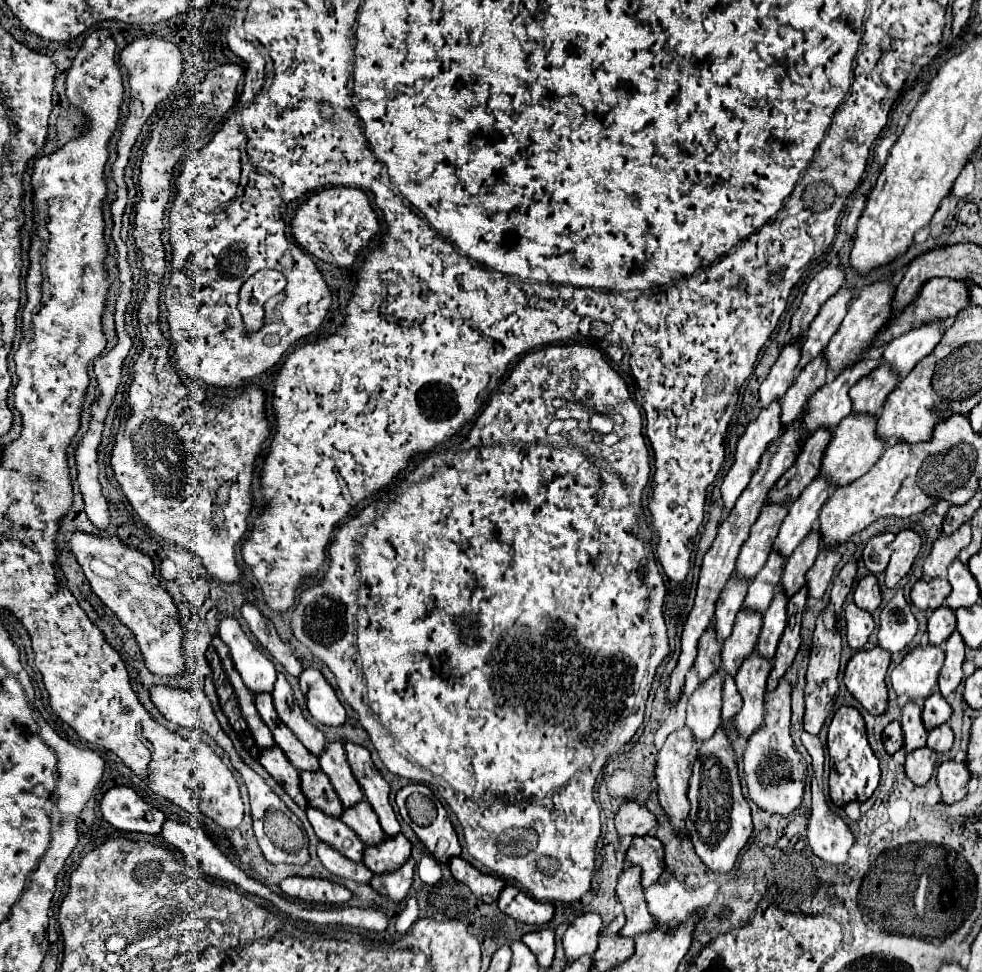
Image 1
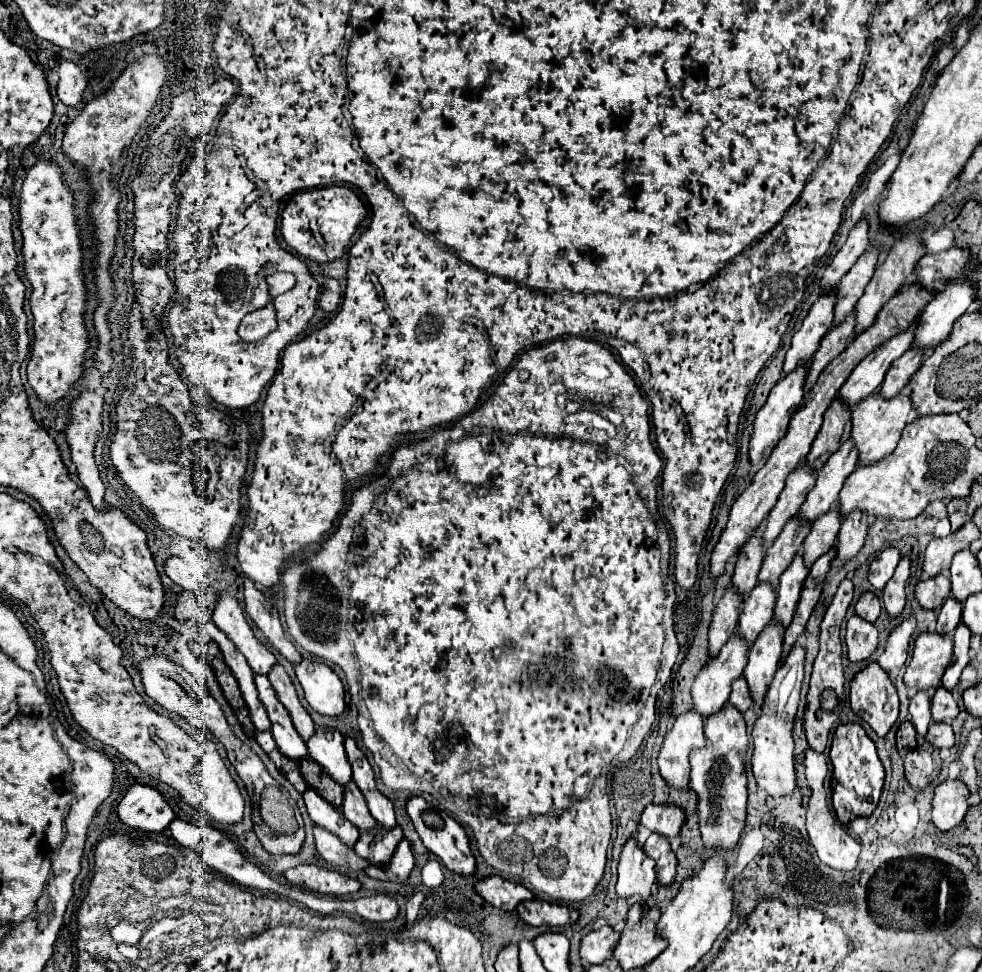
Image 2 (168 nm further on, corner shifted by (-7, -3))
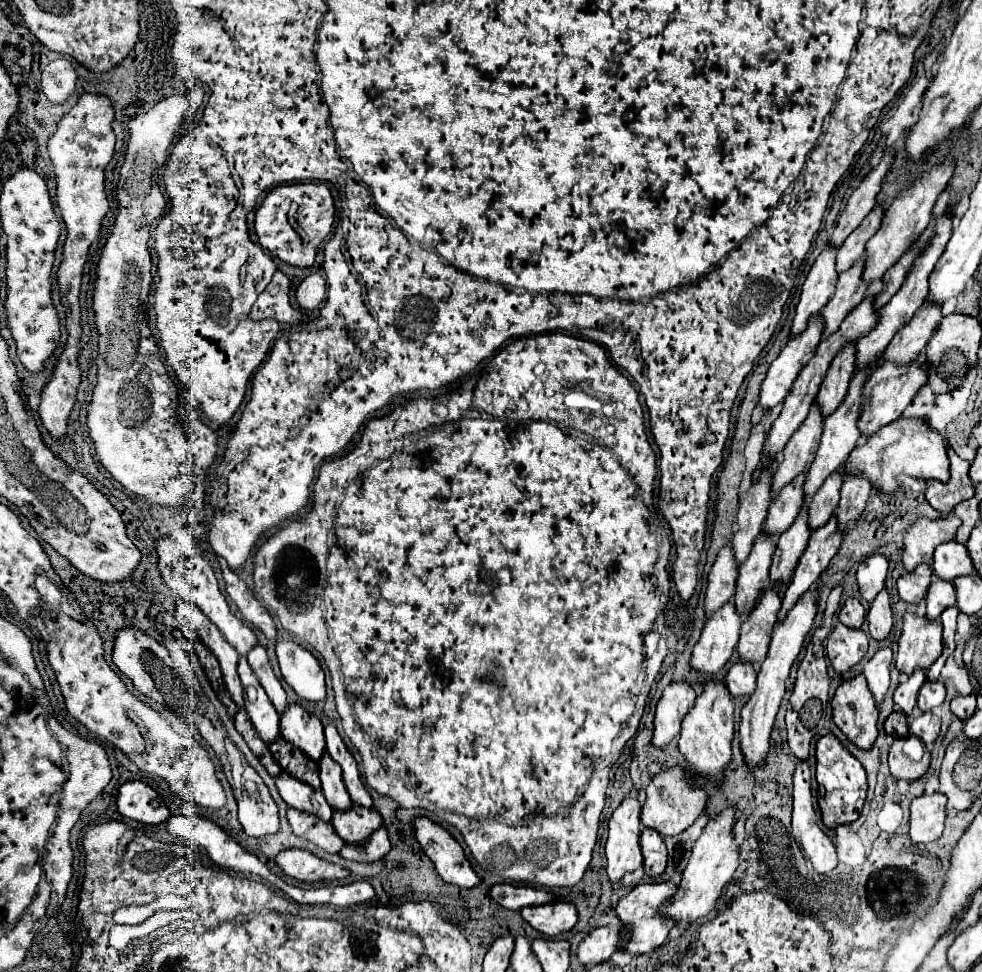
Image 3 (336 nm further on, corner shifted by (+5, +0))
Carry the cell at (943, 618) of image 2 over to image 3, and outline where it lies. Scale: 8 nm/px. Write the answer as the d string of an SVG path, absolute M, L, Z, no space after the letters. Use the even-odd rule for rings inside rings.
M934 579L926 593L926 603L928 603L926 617L938 619L944 609L948 609L950 605L956 605L954 585L950 585L948 581L942 581L942 579Z

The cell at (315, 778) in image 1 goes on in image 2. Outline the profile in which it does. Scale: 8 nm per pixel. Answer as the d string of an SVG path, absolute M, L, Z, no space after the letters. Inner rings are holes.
M308 756L302 758L302 762L298 762L300 772L306 780L306 784L310 784L310 788L314 788L324 800L328 800L330 804L338 806L342 804L342 786L336 784L314 760L310 760Z

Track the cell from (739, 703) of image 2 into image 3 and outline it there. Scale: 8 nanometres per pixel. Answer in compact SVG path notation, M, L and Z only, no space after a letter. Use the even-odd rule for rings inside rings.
M738 661L730 667L730 671L724 677L724 685L728 687L730 695L736 699L740 695L752 695L756 689L756 671L752 663Z

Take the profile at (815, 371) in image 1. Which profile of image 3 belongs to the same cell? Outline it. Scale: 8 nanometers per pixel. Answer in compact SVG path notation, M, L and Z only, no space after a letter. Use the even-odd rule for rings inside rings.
M862 259L854 263L852 269L840 275L834 297L822 309L822 317L824 317L822 335L824 337L830 337L830 333L836 333L838 325L846 319L846 313L850 313L850 309L854 309L864 299L868 285L860 279L860 275L862 275Z

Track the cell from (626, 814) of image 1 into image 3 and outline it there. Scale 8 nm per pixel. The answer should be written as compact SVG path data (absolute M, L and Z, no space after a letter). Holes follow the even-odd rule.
M674 767L666 773L658 773L646 787L646 801L642 805L640 821L644 827L650 827L664 837L678 835L704 813L704 807L706 807L706 791L700 787L700 781L694 779L694 773L686 775L682 767Z

